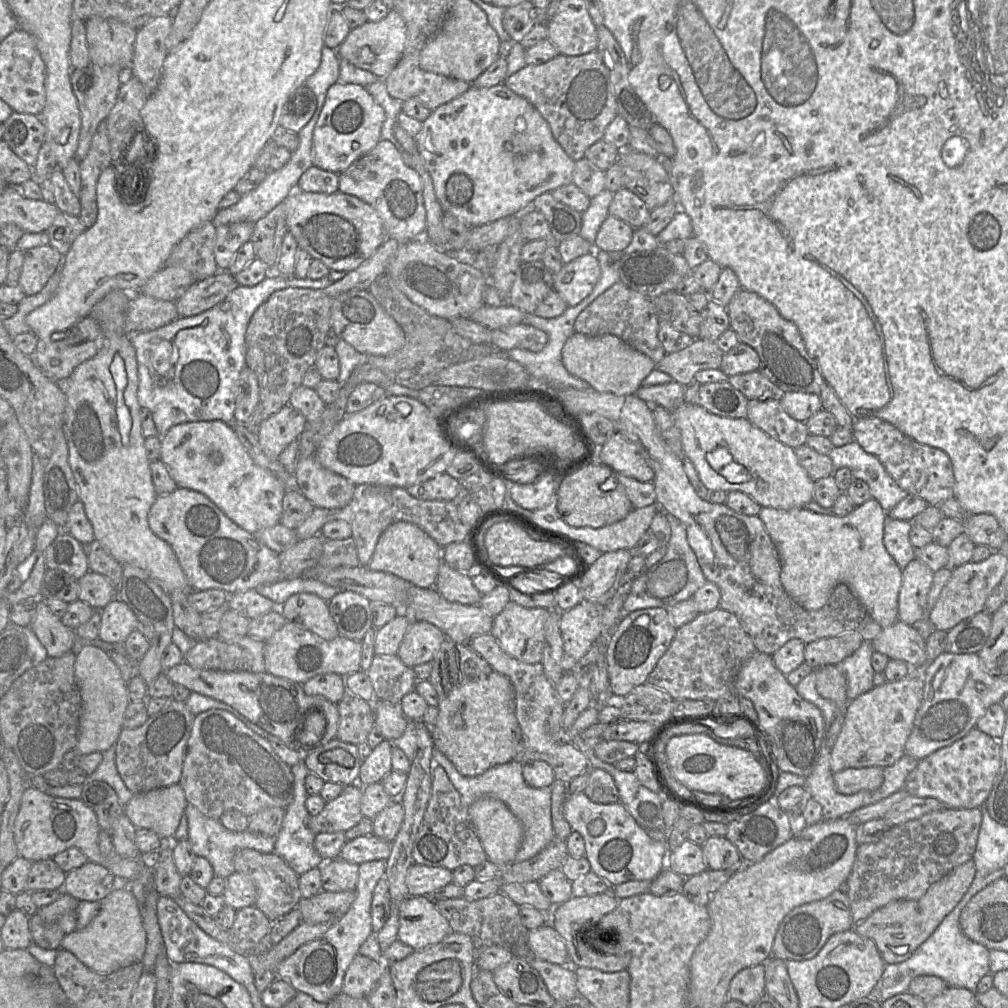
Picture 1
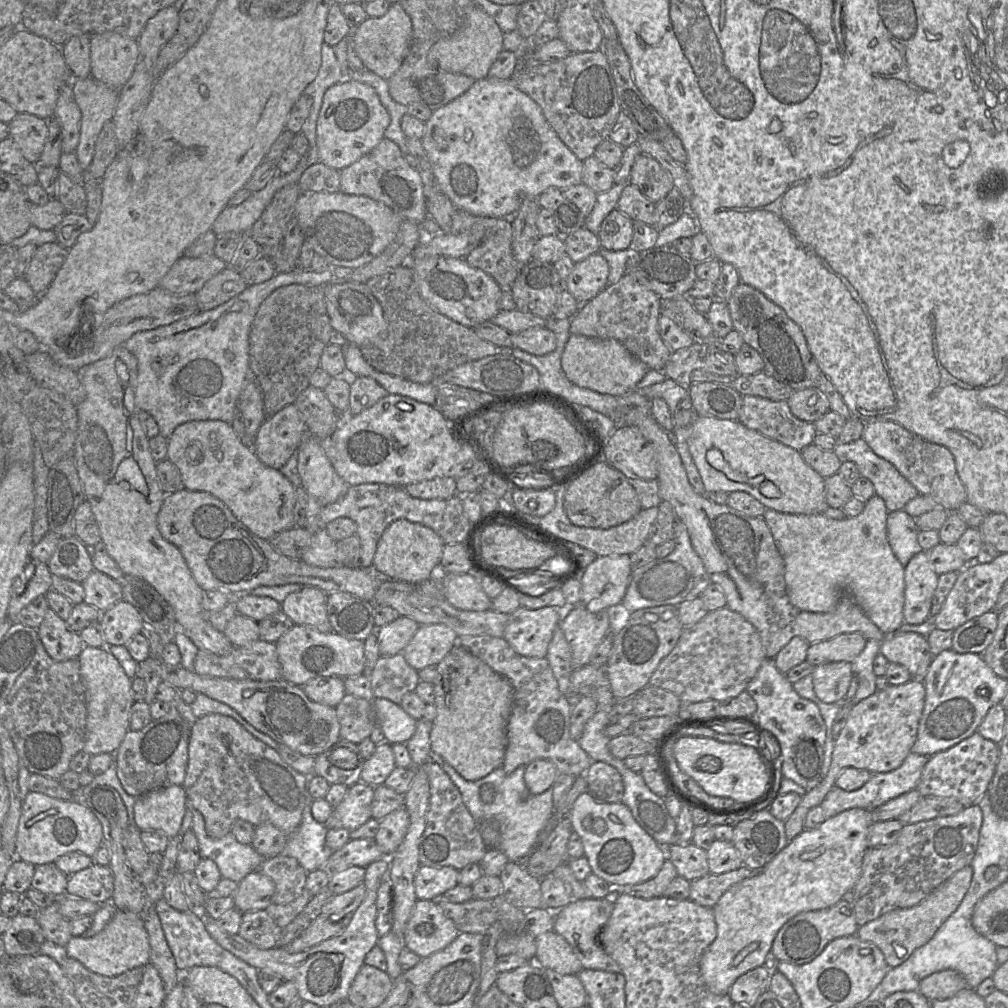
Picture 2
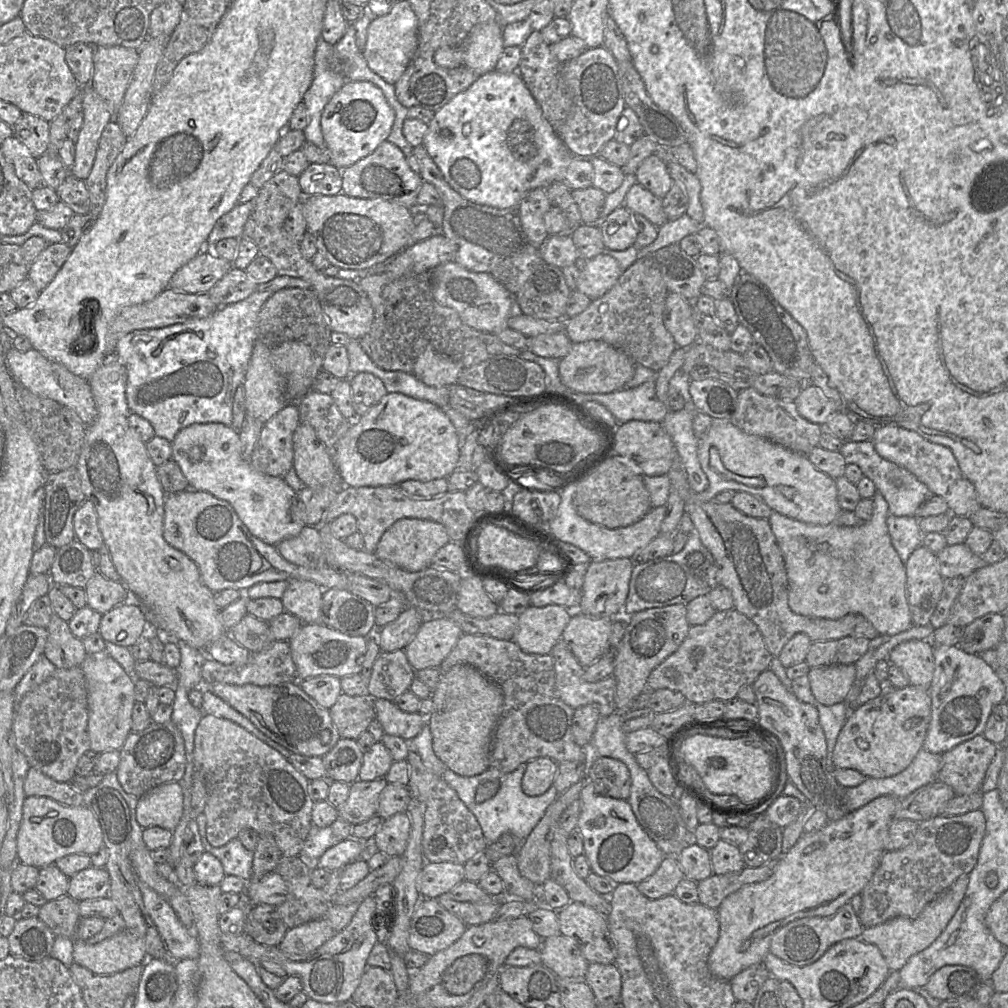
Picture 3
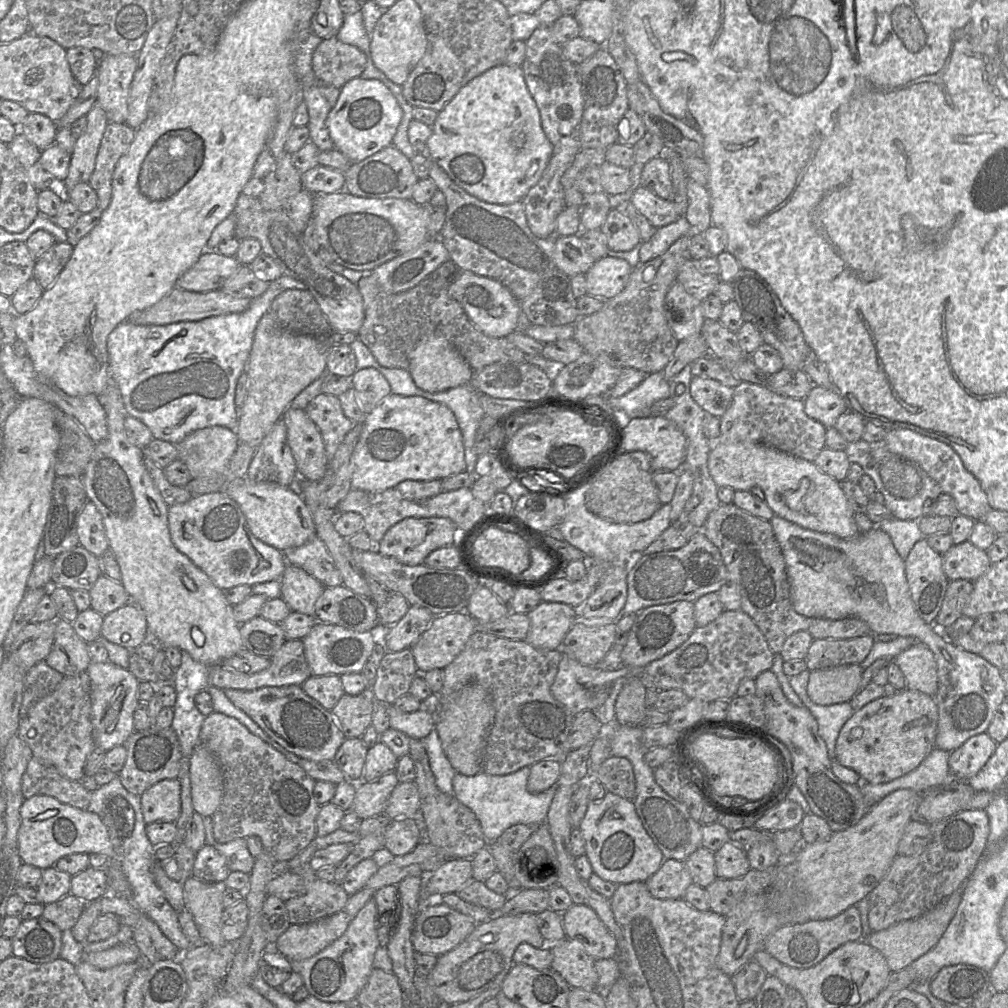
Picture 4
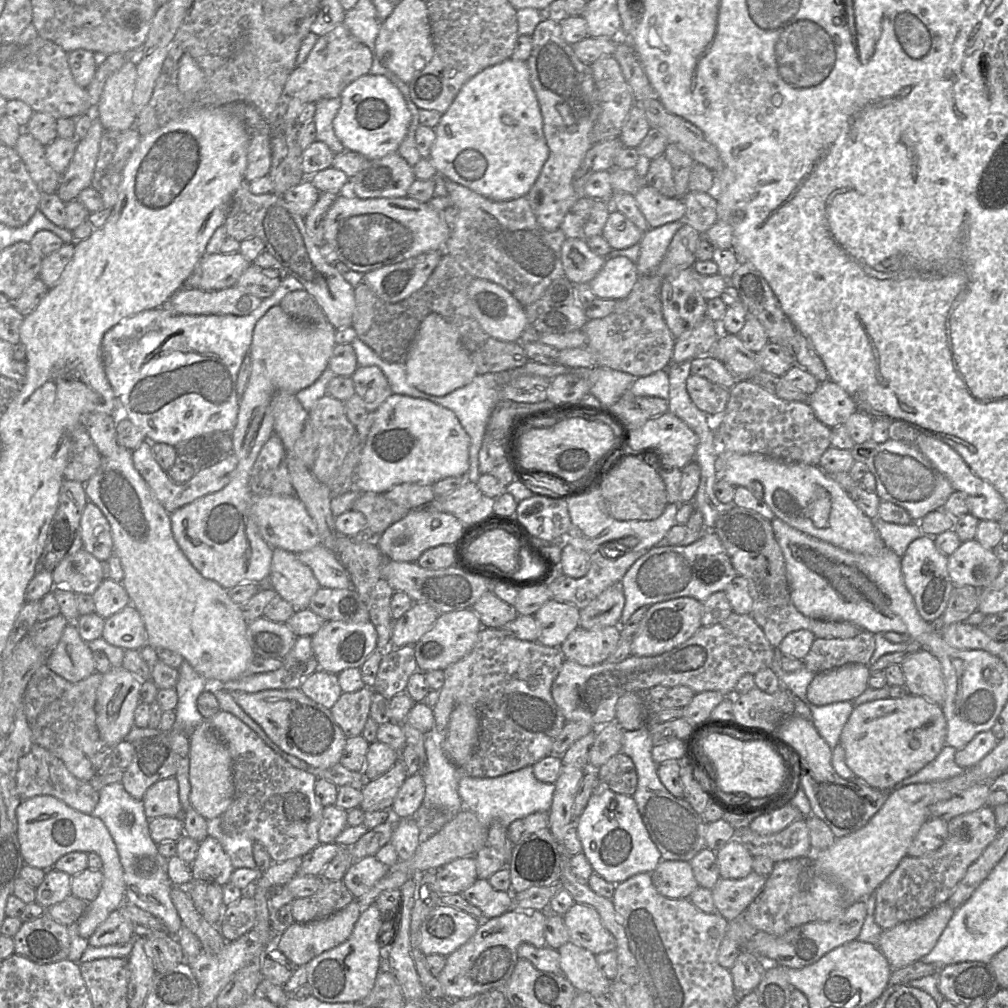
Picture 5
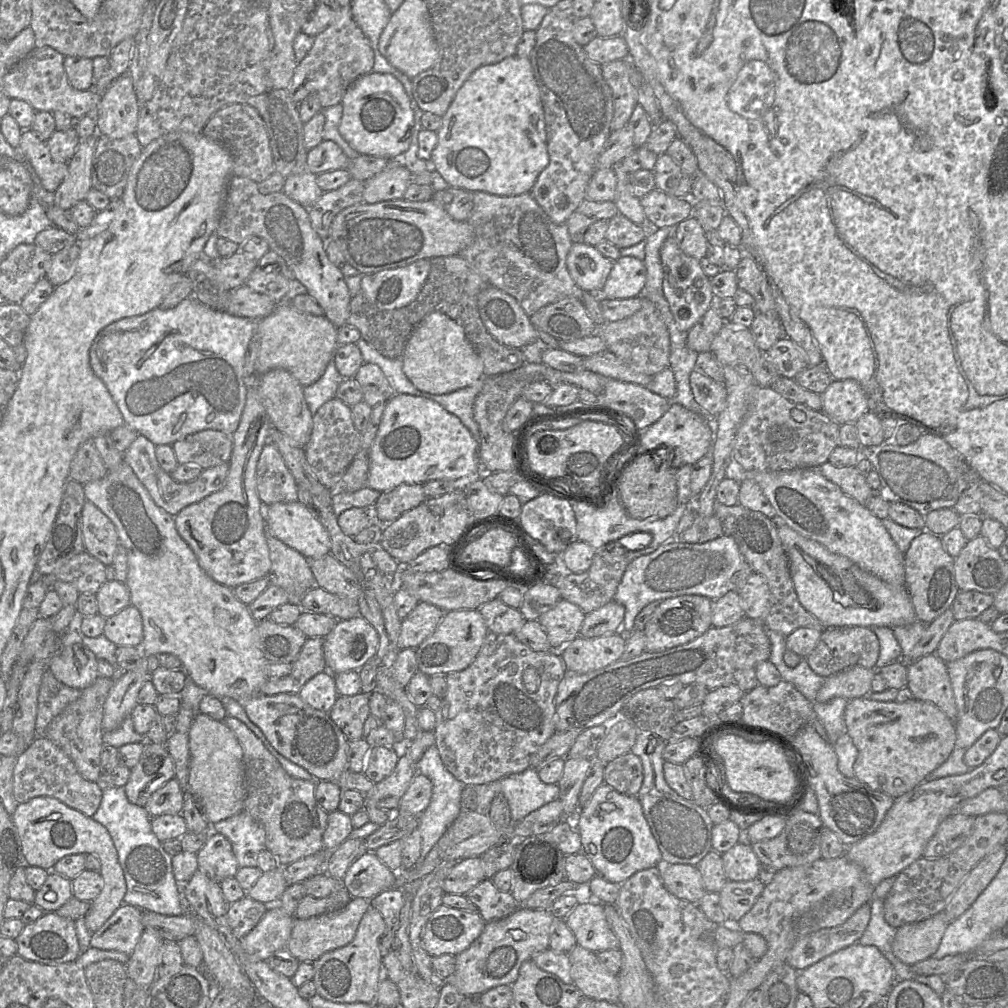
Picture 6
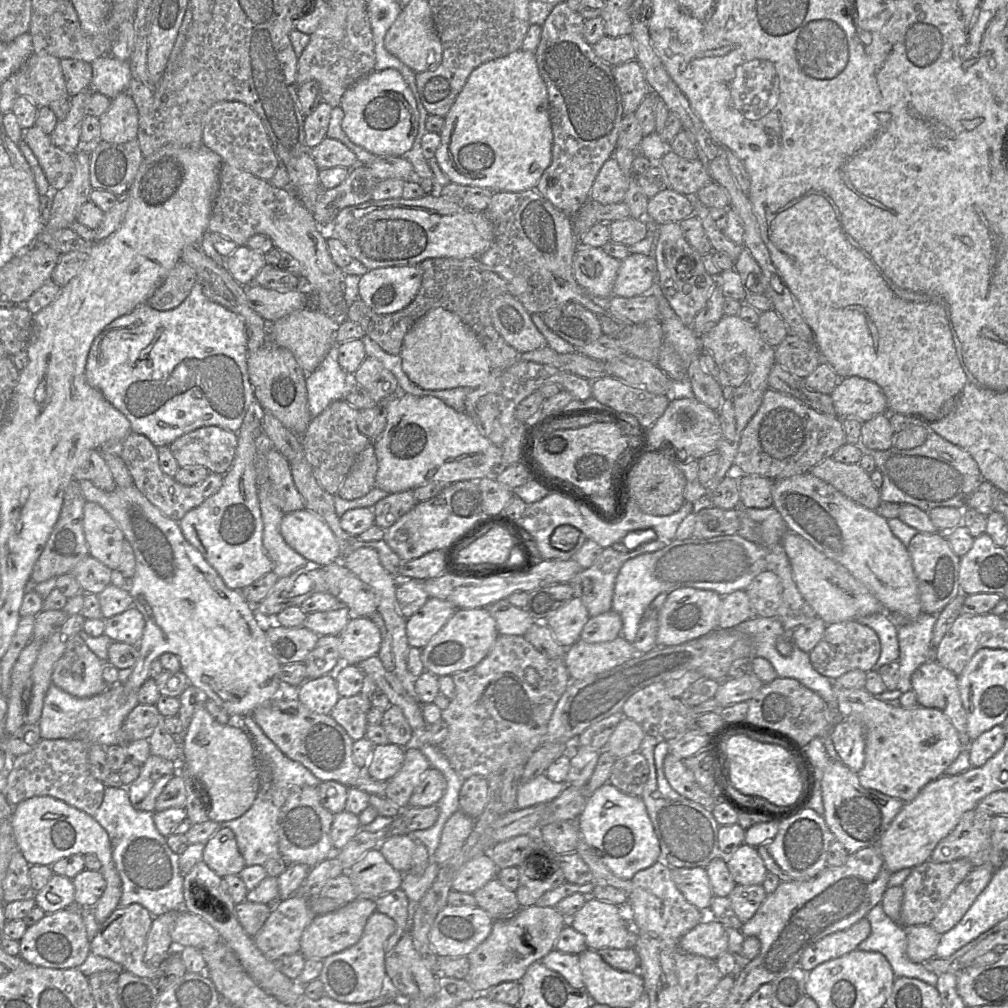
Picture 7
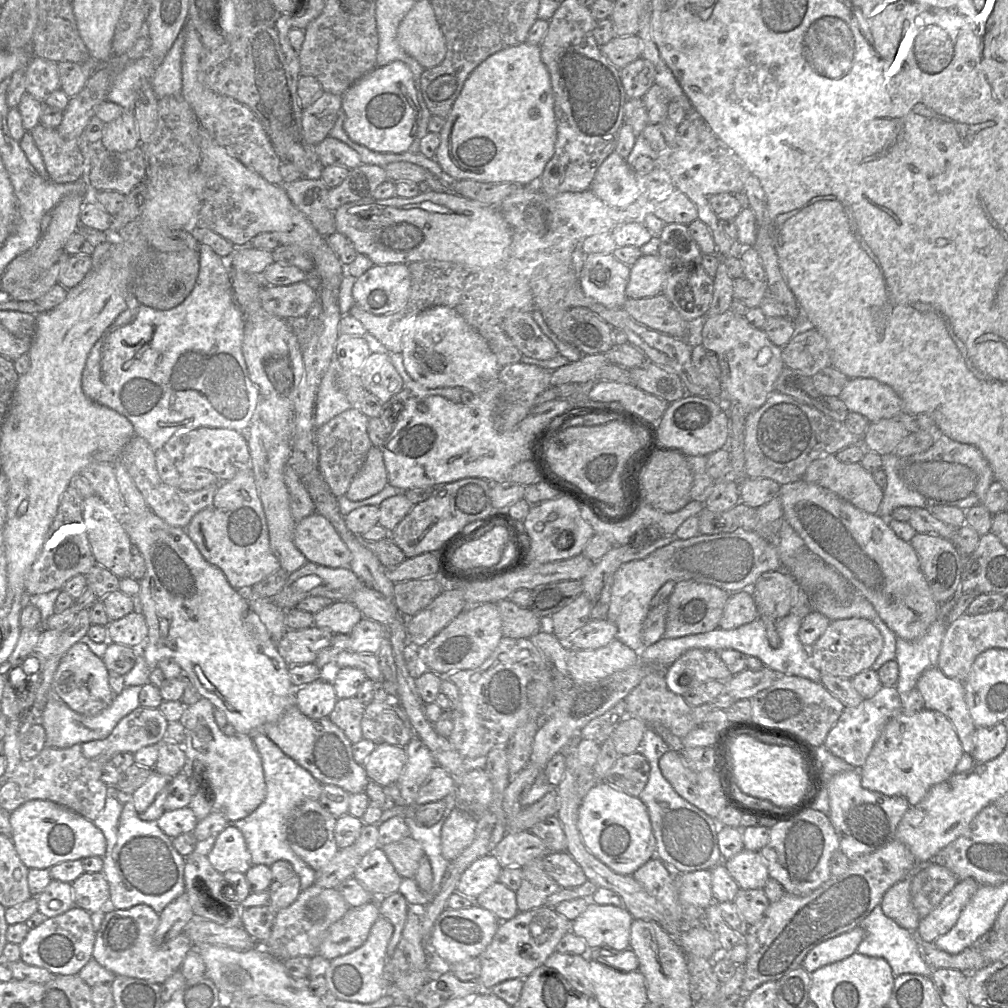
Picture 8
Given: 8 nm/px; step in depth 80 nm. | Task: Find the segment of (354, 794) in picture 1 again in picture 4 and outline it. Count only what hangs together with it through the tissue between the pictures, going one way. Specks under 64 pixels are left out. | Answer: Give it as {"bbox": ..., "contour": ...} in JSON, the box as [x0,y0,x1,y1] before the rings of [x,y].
{"bbox":[349,771,398,820],"contour":[[[394,771],[371,782],[356,783],[355,797],[349,811],[353,811],[361,820],[384,813],[388,798],[398,783]]]}

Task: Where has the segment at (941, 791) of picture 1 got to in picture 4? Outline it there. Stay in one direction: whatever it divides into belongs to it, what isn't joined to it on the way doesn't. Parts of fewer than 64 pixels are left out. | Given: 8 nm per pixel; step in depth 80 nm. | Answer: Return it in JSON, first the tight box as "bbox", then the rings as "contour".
{"bbox":[948,732,997,780],"contour":[[[986,732],[970,737],[950,752],[948,764],[951,771],[958,780],[968,780],[986,765],[997,745]]]}

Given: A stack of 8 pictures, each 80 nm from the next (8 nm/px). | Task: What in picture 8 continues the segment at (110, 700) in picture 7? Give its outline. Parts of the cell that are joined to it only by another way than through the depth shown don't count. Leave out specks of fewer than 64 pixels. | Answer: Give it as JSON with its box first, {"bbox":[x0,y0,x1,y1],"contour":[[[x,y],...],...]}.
{"bbox":[49,686,141,748],"contour":[[[141,686],[125,687],[106,709],[92,716],[79,714],[67,705],[56,707],[57,736],[49,738],[49,745],[51,748],[68,748],[105,739],[123,717],[140,706],[140,690]]]}

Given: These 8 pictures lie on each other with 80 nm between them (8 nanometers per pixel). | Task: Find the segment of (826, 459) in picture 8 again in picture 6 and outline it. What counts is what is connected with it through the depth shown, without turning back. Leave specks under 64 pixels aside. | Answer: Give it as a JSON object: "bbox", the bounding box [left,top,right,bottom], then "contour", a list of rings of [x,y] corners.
{"bbox":[817,461,876,505],"contour":[[[827,461],[817,469],[826,479],[838,485],[846,495],[863,505],[876,493],[868,485],[866,475],[856,466],[836,467]]]}

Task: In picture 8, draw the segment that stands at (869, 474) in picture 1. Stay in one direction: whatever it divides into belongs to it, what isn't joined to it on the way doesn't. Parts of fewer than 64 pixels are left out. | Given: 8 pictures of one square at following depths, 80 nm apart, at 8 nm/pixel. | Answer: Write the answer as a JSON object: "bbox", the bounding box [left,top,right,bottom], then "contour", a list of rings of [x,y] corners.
{"bbox":[878,434,995,519],"contour":[[[938,434],[927,450],[910,456],[898,456],[894,452],[882,455],[882,470],[887,484],[878,515],[889,519],[897,507],[922,508],[952,506],[964,511],[982,505],[986,492],[995,480],[993,471],[982,452],[971,444],[957,442]]]}

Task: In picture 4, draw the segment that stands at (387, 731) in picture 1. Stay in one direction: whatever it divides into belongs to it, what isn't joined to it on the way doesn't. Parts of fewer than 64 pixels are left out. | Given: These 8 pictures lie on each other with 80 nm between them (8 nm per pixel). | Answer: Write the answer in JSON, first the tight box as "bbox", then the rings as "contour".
{"bbox":[387,704,435,739],"contour":[[[393,704],[387,705],[390,727],[403,732],[409,738],[423,739],[433,729],[435,729],[435,714],[421,709],[404,713],[394,707]]]}

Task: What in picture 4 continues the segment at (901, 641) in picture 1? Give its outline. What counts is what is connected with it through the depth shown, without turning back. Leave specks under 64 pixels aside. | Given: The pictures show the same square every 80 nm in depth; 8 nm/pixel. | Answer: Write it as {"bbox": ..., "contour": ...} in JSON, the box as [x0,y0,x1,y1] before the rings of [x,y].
{"bbox":[894,643,938,696],"contour":[[[916,643],[894,658],[906,679],[906,687],[930,696],[938,691],[937,663],[931,650]]]}

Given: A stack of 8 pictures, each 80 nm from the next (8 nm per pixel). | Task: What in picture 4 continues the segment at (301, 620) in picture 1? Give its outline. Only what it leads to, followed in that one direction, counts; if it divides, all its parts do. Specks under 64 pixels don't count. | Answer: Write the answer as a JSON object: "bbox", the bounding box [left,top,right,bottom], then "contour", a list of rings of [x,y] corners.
{"bbox":[279,564,324,616],"contour":[[[287,564],[279,579],[281,598],[291,611],[314,616],[315,603],[324,591],[324,585],[302,568]]]}

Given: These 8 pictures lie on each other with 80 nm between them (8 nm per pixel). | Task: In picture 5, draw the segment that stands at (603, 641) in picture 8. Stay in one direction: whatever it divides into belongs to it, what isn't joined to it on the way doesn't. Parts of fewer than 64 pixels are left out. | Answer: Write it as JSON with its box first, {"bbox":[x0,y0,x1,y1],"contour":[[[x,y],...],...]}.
{"bbox":[580,582,625,630],"contour":[[[621,582],[610,586],[588,606],[580,610],[580,627],[590,630],[605,626],[619,626],[625,605]]]}

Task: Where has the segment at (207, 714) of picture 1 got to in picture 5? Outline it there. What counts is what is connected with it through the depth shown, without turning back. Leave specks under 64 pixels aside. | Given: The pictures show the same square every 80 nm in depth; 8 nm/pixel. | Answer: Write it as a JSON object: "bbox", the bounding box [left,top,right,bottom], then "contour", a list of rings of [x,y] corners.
{"bbox":[207,710,323,863],"contour":[[[220,710],[207,720],[228,745],[232,758],[235,792],[232,803],[220,817],[223,831],[227,834],[241,834],[254,842],[261,843],[268,851],[273,863],[282,863],[311,852],[320,844],[318,833],[323,817],[323,807],[315,796],[316,776],[309,771],[292,766],[231,713]]]}

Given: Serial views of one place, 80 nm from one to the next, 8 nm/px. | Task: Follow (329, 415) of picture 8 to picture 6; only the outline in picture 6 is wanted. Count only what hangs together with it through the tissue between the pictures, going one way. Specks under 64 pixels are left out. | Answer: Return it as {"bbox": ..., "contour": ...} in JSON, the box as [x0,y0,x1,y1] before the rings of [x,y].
{"bbox":[303,359,343,415],"contour":[[[333,359],[323,375],[313,384],[303,387],[304,398],[312,415],[327,401],[334,398],[343,377],[336,369]]]}

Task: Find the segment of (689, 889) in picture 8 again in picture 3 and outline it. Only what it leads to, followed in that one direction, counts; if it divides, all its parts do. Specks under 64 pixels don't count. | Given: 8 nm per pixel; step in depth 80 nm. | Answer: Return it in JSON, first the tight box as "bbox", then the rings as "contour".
{"bbox":[636,856,685,899],"contour":[[[665,856],[656,872],[648,879],[636,884],[638,890],[650,899],[673,895],[676,886],[685,875],[676,857]]]}

